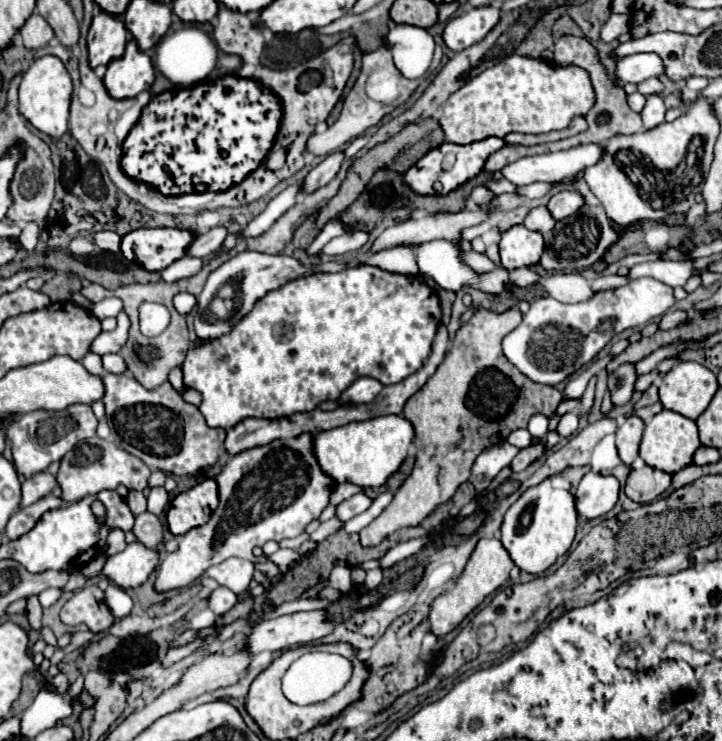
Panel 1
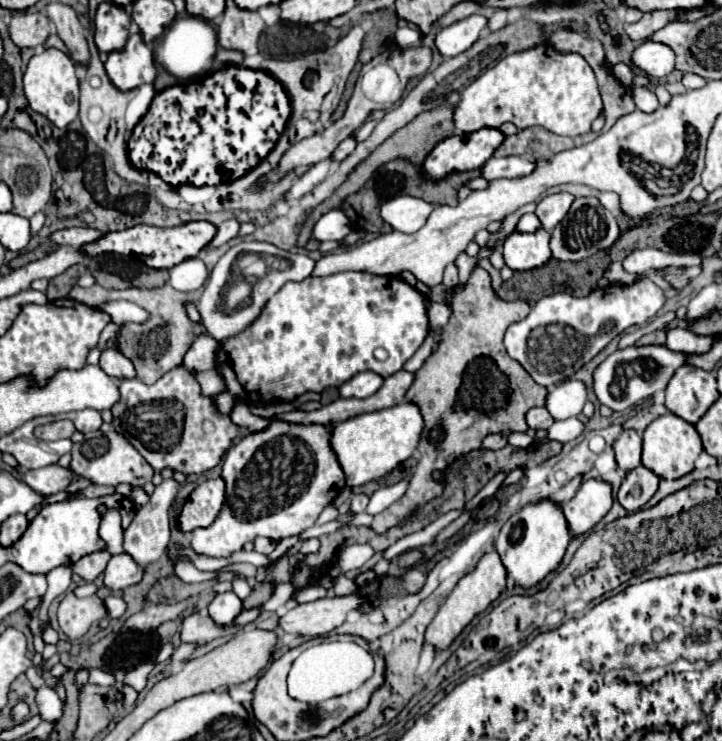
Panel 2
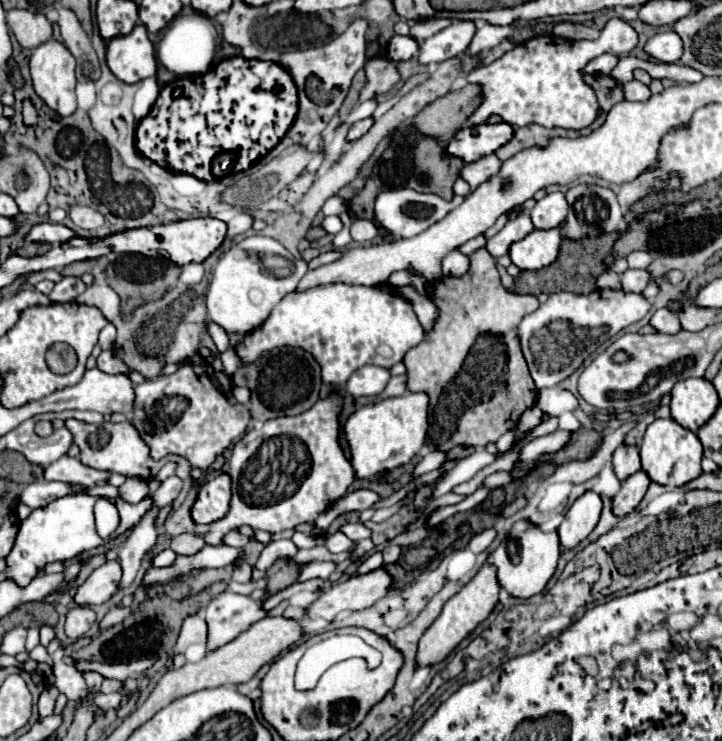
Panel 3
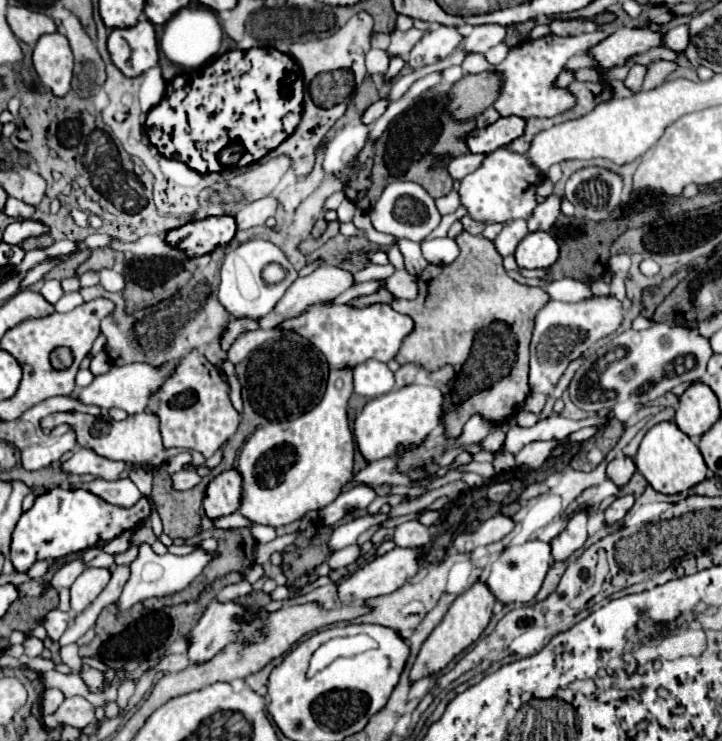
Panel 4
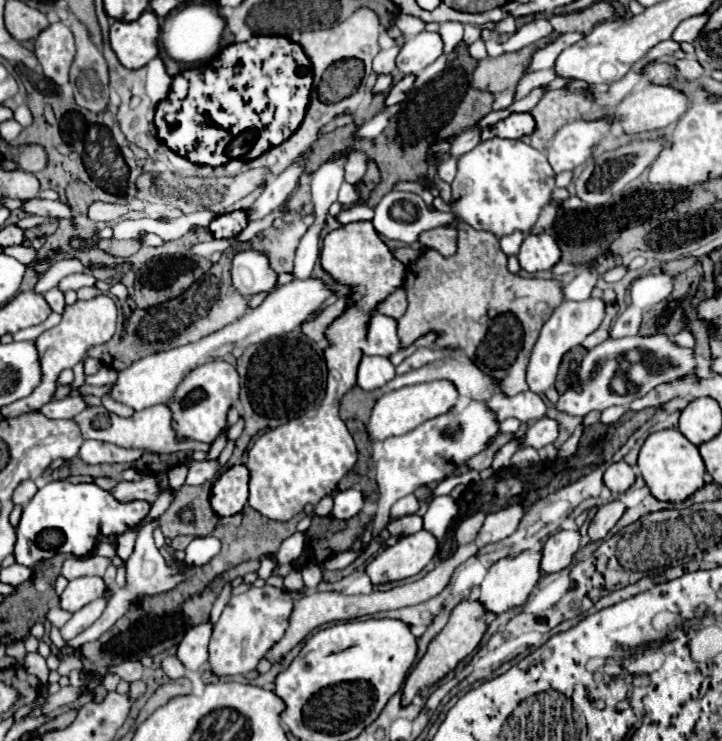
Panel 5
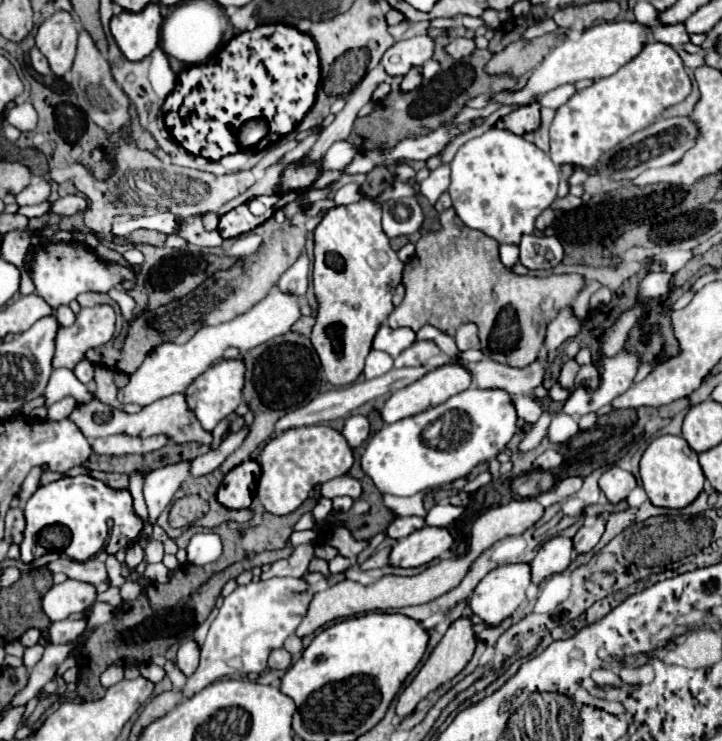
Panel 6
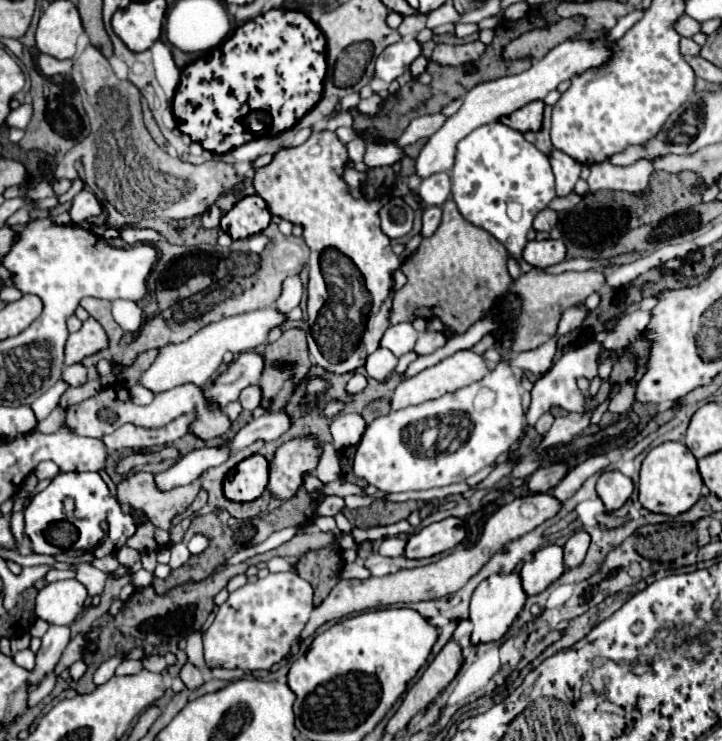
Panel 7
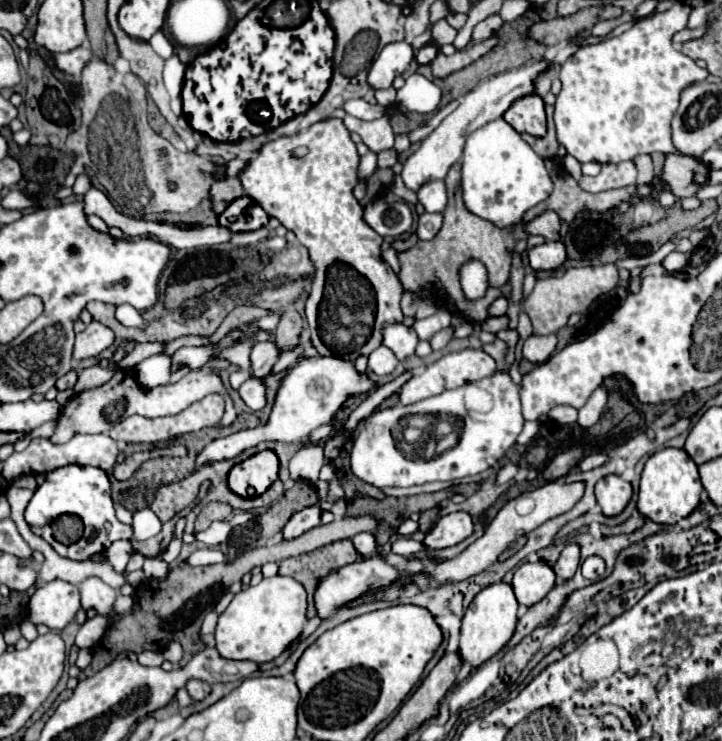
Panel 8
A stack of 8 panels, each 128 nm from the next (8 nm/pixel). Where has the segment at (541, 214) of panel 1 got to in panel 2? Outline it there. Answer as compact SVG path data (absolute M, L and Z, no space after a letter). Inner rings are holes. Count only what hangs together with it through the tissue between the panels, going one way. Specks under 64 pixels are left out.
M524 214L520 220L518 220L518 224L516 224L516 232L536 232L538 228L540 228L542 224L540 224L540 220L534 216L534 214Z

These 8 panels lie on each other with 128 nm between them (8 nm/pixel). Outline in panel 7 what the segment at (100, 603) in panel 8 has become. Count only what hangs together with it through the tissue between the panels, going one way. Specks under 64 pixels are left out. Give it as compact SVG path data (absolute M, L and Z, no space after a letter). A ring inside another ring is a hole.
M88 562L84 564L78 564L78 570L76 570L76 580L82 582L88 590L90 596L102 596L104 594L104 584L106 584L106 578L108 574L90 566Z

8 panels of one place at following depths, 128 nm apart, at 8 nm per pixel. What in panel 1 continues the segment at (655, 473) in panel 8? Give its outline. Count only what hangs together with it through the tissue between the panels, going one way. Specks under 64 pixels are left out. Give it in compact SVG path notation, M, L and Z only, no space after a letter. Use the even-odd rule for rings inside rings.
M662 410L650 422L646 422L644 438L640 444L640 458L652 468L658 468L658 470L668 472L668 474L676 474L678 470L692 464L692 456L700 446L702 444L700 444L698 428L696 428L694 420L690 420L682 414L670 412L670 410Z

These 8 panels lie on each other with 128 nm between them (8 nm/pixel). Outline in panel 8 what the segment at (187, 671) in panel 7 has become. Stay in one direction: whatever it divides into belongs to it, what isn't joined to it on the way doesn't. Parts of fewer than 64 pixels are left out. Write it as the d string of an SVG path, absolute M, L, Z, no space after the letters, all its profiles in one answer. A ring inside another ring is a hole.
M190 680L186 684L186 690L188 694L194 698L194 700L204 700L208 694L210 694L210 686L206 682L200 682L200 680Z

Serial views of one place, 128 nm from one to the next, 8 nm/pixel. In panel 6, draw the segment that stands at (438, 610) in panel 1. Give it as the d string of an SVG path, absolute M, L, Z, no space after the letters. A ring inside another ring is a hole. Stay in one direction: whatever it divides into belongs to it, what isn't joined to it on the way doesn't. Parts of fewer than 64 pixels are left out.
M468 618L456 620L456 622L448 628L448 632L446 632L444 638L440 640L440 644L432 650L430 658L424 662L424 666L422 666L420 672L414 676L414 680L410 682L410 686L404 688L404 692L400 694L398 704L396 704L396 714L398 714L400 718L406 718L408 714L414 712L414 708L416 708L416 704L418 704L420 700L424 700L430 692L434 692L434 690L440 688L442 684L450 682L456 674L460 674L462 668L470 662L470 658L472 658L472 654L474 654L474 648L476 648L476 638L474 638L474 630L472 630L472 620L468 620Z

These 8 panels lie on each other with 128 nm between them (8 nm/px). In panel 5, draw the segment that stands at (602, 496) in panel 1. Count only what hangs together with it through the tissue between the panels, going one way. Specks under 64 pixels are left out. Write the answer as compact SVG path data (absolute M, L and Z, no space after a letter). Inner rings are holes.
M560 530L554 536L550 536L542 548L542 560L540 570L544 574L560 572L570 566L576 550L580 546L580 534L578 530Z

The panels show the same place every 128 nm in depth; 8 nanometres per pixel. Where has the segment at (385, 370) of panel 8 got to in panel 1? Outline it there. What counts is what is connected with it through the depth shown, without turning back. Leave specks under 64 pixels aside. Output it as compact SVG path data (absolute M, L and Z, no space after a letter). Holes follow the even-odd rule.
M358 378L356 382L352 382L340 396L342 402L346 404L366 404L372 402L376 398L376 394L382 390L382 384L376 378Z

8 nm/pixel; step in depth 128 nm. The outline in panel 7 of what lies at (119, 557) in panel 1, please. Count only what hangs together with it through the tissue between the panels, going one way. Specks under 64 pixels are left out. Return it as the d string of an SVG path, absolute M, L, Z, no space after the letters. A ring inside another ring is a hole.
M60 580L46 584L36 596L34 614L48 624L68 626L82 610L86 596L88 592L78 580Z

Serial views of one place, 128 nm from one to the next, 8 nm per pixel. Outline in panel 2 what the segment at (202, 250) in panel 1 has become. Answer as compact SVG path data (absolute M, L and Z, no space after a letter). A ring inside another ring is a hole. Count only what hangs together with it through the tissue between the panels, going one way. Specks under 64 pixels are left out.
M230 218L230 220L222 222L222 224L218 226L218 234L216 234L214 240L206 246L206 250L210 250L210 248L218 248L218 246L226 244L228 240L236 238L236 236L238 236L238 230L240 230L240 222L238 222L236 218Z

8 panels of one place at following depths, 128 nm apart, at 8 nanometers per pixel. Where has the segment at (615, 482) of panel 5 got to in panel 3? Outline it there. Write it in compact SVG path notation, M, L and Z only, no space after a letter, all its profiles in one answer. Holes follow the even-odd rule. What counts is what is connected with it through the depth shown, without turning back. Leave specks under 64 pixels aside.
M622 444L614 452L612 466L614 466L614 472L616 472L618 480L626 480L628 476L636 474L640 470L640 454L638 454L638 448Z

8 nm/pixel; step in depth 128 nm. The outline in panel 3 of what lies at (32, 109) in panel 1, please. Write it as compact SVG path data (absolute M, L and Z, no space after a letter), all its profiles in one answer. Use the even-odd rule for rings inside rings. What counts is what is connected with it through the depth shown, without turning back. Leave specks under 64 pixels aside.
M48 40L44 44L40 44L30 58L30 72L32 72L32 82L34 82L34 90L38 92L38 96L52 108L56 110L60 116L70 116L76 110L76 94L74 94L74 86L76 86L76 76L74 76L74 56L68 52L68 48L58 42L58 40Z

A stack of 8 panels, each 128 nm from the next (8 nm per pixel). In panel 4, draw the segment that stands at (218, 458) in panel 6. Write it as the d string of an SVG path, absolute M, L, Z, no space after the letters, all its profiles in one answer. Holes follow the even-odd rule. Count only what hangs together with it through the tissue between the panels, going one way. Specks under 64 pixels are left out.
M182 470L182 472L176 472L172 474L172 480L174 480L174 488L176 490L188 490L196 484L200 484L202 476L198 472L188 472L188 470Z

